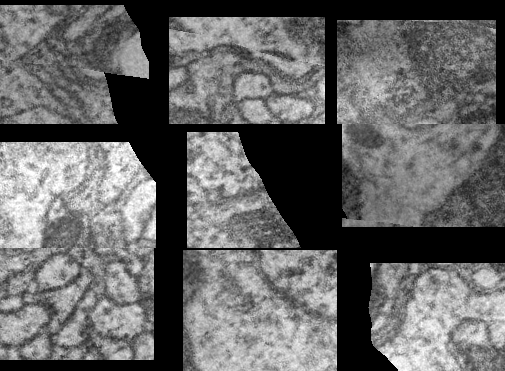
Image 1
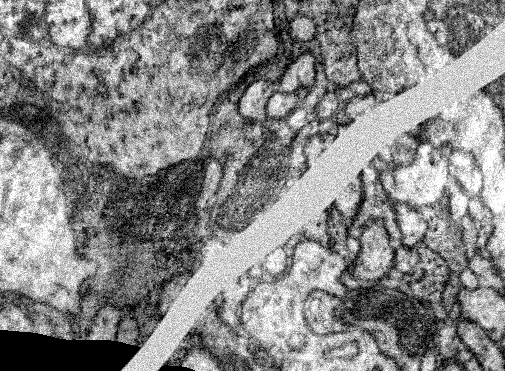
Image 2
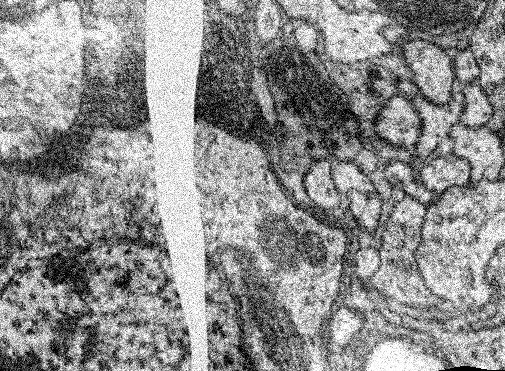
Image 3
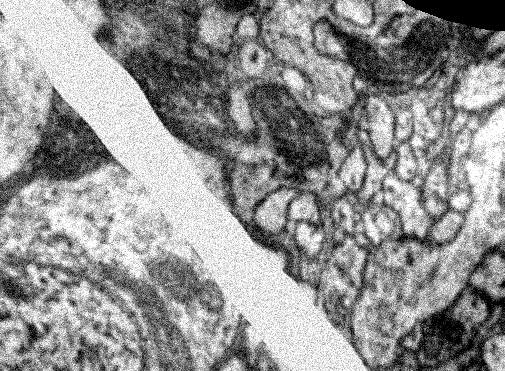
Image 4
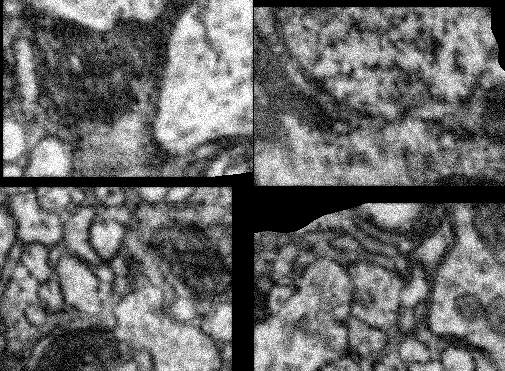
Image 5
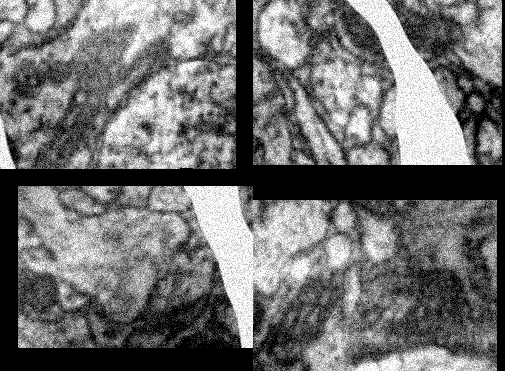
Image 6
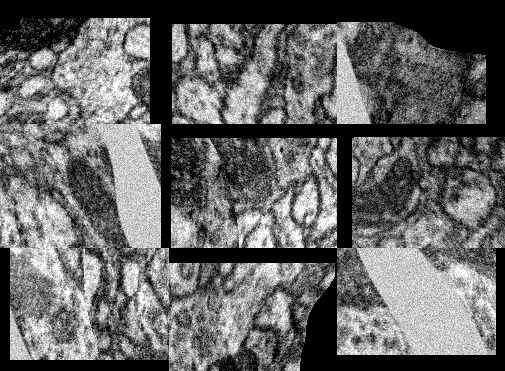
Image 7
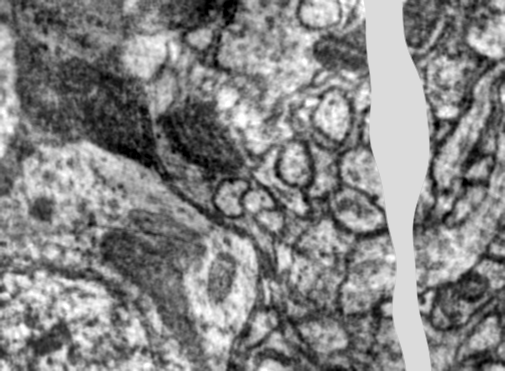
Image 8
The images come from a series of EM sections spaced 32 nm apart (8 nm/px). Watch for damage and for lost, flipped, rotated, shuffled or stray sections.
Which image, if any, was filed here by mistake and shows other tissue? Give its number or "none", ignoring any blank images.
none

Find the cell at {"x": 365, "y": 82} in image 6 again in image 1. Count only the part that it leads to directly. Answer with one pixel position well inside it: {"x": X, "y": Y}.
{"x": 40, "y": 347}

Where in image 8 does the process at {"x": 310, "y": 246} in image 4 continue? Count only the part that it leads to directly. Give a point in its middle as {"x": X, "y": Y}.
{"x": 273, "y": 222}

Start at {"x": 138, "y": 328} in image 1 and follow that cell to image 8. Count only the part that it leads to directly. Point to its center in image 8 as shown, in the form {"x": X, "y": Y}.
{"x": 363, "y": 169}

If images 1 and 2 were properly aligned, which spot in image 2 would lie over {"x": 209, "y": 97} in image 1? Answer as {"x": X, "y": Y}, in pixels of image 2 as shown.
{"x": 248, "y": 141}

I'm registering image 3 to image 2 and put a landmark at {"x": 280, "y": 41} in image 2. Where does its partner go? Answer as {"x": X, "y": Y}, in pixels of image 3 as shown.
{"x": 347, "y": 250}

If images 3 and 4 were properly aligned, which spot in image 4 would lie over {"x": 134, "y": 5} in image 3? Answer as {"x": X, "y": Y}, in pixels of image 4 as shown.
{"x": 173, "y": 16}

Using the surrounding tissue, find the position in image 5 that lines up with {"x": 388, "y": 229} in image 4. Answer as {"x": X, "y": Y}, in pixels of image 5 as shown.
{"x": 51, "y": 192}

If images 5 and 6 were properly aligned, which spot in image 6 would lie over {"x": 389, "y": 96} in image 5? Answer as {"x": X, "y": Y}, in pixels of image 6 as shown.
{"x": 197, "y": 73}

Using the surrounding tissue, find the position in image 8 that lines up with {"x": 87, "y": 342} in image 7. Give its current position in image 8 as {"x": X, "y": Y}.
{"x": 245, "y": 285}

